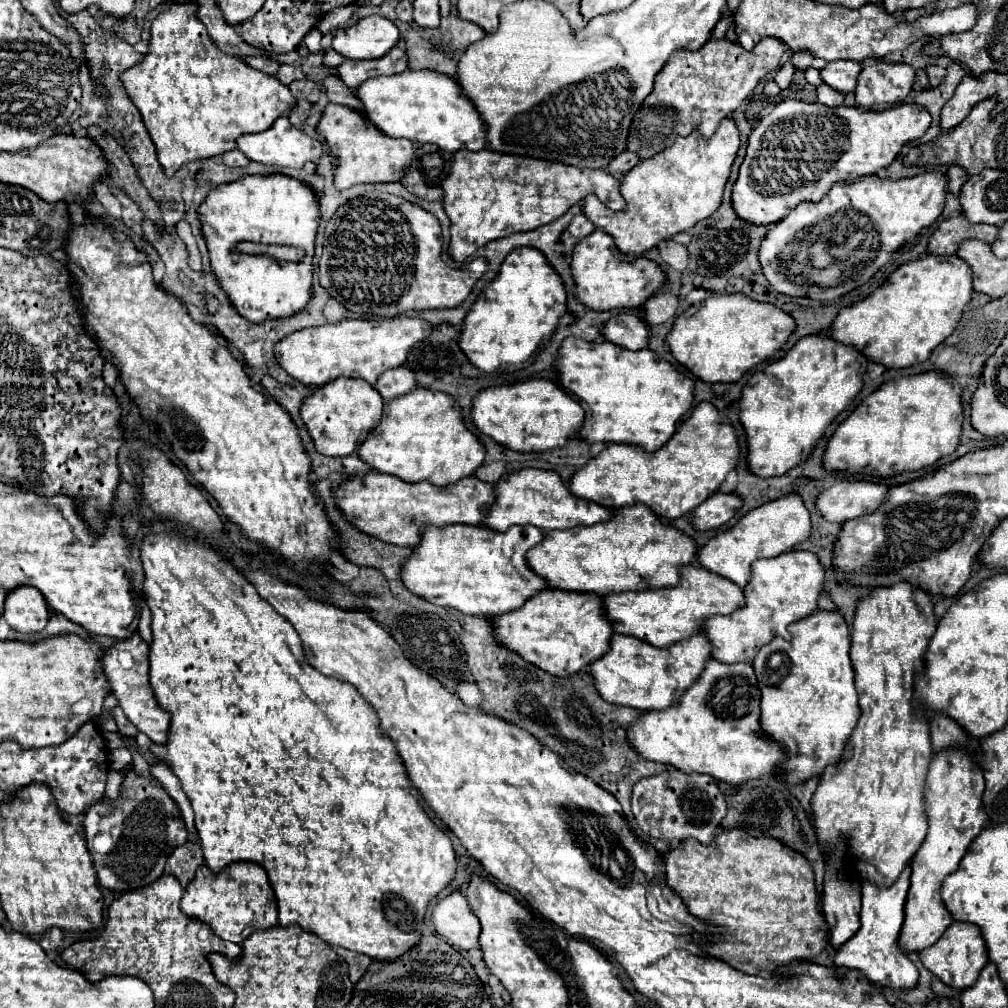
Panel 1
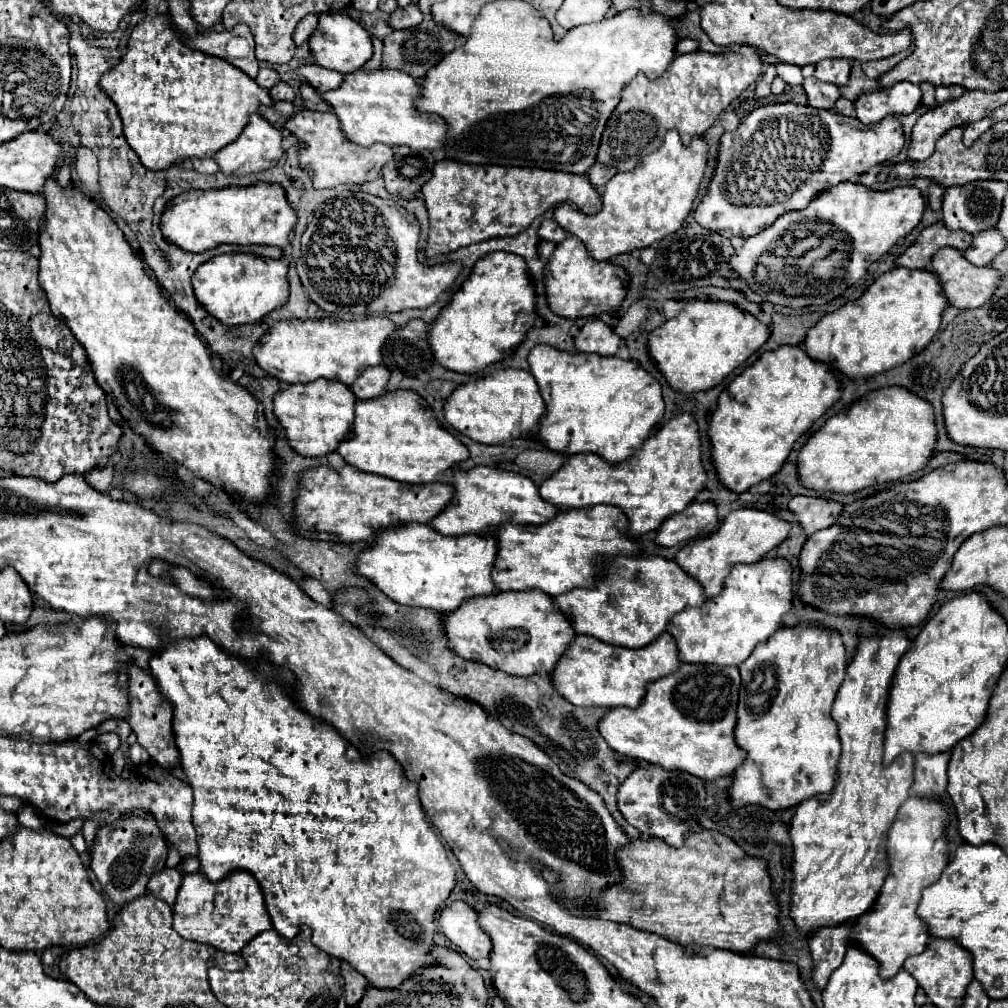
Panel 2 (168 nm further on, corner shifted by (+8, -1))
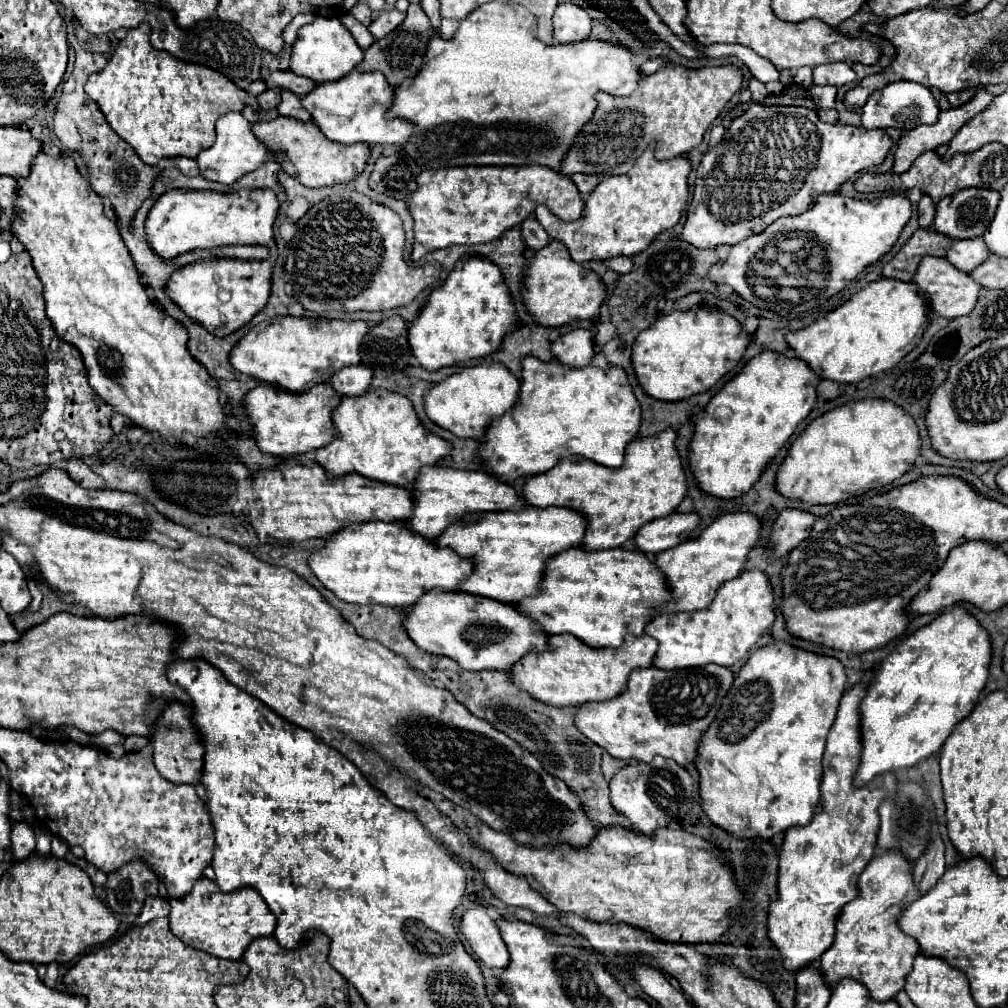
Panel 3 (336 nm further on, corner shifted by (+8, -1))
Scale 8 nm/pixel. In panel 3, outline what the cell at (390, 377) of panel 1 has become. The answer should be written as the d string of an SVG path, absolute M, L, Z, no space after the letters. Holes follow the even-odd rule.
M358 364L358 366L346 366L344 370L338 370L332 374L328 384L340 394L340 396L360 396L370 388L372 382L372 370Z

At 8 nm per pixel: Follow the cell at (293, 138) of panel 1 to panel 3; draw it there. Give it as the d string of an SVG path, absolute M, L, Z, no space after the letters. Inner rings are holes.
M228 112L216 122L216 142L208 150L200 152L196 156L196 162L200 166L202 178L220 184L234 184L240 176L256 170L262 162L266 162L266 158L268 150L264 150L264 146L252 134L250 122L246 122L246 118L240 112Z

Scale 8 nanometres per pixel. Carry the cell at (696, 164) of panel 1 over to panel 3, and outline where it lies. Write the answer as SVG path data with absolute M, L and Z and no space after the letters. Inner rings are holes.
M650 146L632 166L630 172L622 174L622 176L612 176L602 180L592 194L586 198L584 202L584 210L582 216L574 222L562 222L560 218L554 218L552 212L548 212L546 206L536 206L534 216L536 220L542 224L542 228L548 232L550 238L560 240L570 256L578 262L578 264L586 264L590 260L608 260L614 256L636 256L638 252L646 250L648 244L662 232L662 230L670 230L678 224L686 198L688 198L688 172L690 172L690 162L688 158L680 156L680 158L672 158L672 160L656 160L654 158L654 146Z

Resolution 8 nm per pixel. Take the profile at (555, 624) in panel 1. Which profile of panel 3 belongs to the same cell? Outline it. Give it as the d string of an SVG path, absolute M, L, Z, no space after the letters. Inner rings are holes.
M430 590L416 602L416 606L408 606L402 610L404 614L404 630L416 646L428 654L448 656L456 660L464 670L504 670L520 660L530 650L544 650L548 636L540 634L536 622L520 614L512 604L504 604L492 598L466 594L460 590L452 590L444 594L444 590Z

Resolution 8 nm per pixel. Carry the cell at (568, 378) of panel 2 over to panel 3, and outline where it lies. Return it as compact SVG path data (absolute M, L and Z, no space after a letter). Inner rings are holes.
M584 328L562 334L550 346L554 358L562 364L556 360L540 362L534 356L522 360L520 394L514 410L496 418L480 440L478 458L484 472L510 484L520 476L542 474L560 458L572 454L608 468L618 468L624 462L624 450L640 428L640 404L622 368L600 370L590 366L592 338L592 332Z

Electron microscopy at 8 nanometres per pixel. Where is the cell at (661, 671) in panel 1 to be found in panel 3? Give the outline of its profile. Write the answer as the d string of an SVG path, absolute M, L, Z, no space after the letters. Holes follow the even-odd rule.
M572 634L548 636L548 646L540 654L526 654L518 666L510 666L510 678L526 690L538 702L550 706L580 706L596 700L610 700L624 692L626 680L636 668L650 668L654 652L658 650L658 640L648 634L640 638L624 638L624 646L612 648L590 648L576 640Z

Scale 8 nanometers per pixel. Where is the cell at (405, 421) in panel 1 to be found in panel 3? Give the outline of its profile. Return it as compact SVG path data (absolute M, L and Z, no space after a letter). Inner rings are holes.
M370 388L362 396L344 396L332 412L332 424L336 426L332 442L316 450L316 462L330 478L356 472L392 486L412 486L422 466L440 462L452 450L450 442L426 432L406 396L384 388Z

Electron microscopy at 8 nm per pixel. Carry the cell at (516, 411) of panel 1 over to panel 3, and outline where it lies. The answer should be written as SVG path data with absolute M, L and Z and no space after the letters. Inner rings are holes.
M494 362L466 366L460 372L448 376L446 380L434 384L434 388L424 394L424 412L434 424L438 424L444 430L450 430L460 438L480 440L490 420L502 416L516 404L518 390L518 378L514 378L504 364Z

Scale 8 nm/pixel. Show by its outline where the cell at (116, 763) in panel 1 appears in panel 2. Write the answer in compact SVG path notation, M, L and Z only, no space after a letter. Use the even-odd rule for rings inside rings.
M135 743L130 747L130 759L136 764L145 764L150 760L150 756L147 751L138 743Z

